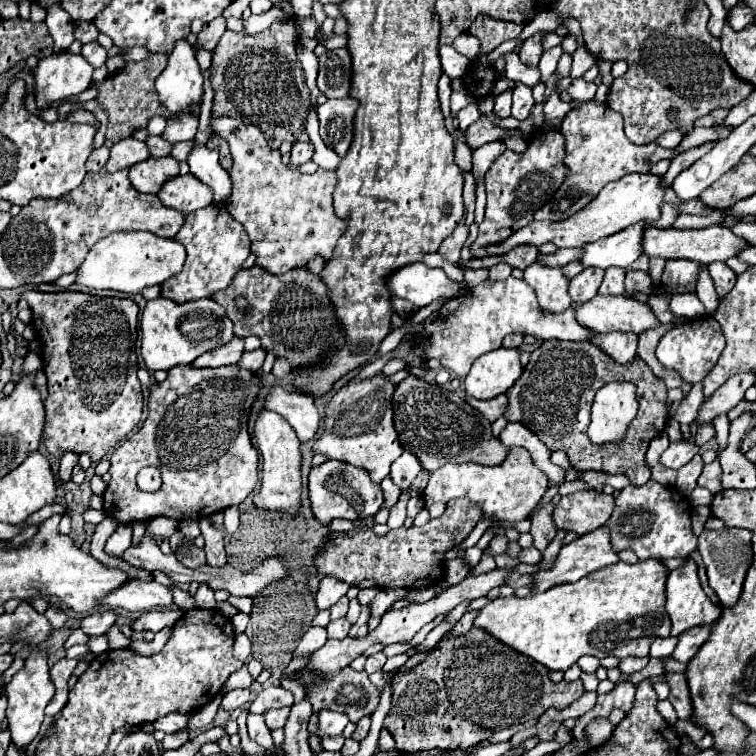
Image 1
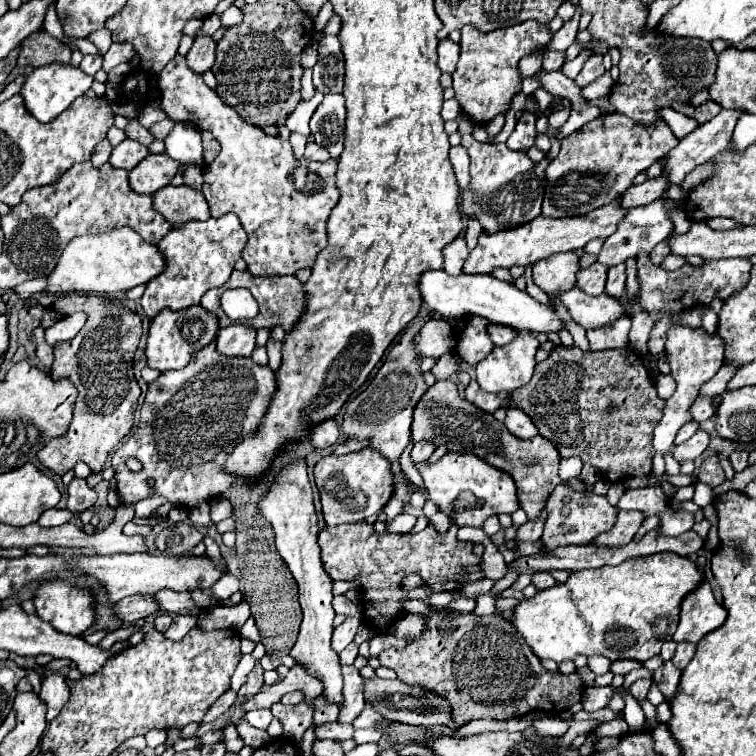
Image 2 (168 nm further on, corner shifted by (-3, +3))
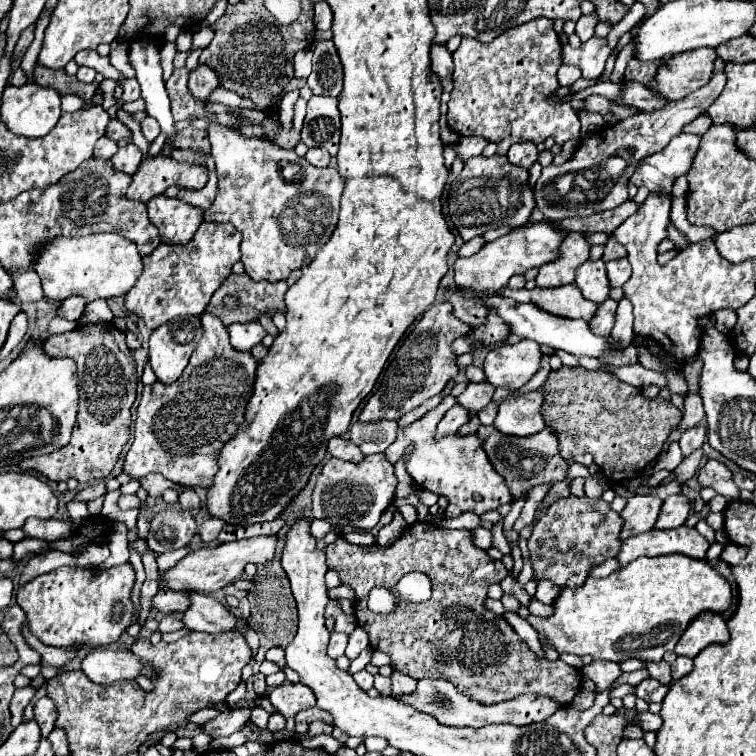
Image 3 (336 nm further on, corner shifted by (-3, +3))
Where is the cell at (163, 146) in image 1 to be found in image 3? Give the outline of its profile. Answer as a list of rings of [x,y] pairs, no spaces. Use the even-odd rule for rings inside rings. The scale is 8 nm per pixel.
[[[112,118],[110,124],[106,126],[106,136],[108,136],[110,140],[118,142],[118,140],[122,140],[122,138],[130,138],[130,130],[128,130],[120,120]]]

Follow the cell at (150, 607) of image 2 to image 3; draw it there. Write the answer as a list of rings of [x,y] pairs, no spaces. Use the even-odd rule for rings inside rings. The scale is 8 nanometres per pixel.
[[[164,590],[158,592],[152,600],[154,608],[160,612],[186,612],[190,602],[190,592],[176,592],[176,590]]]

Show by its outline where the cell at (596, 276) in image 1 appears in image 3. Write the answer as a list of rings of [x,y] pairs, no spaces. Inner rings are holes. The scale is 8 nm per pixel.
[[[588,260],[584,262],[578,270],[576,270],[576,282],[574,282],[582,296],[590,302],[604,302],[608,298],[610,286],[608,286],[608,278],[606,278],[606,268],[604,268],[604,260]]]

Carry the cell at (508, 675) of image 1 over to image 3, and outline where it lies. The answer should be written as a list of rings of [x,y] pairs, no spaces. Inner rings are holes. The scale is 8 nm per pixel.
[[[414,522],[402,532],[402,536],[392,546],[386,548],[382,546],[360,548],[348,544],[344,538],[338,538],[326,550],[326,563],[338,572],[342,584],[350,584],[350,588],[356,592],[356,620],[368,632],[372,649],[388,654],[402,674],[408,674],[412,678],[442,676],[444,680],[450,680],[458,690],[462,690],[462,694],[470,696],[480,704],[496,704],[512,700],[526,692],[534,692],[544,696],[556,696],[556,702],[560,702],[562,706],[570,706],[572,698],[578,694],[582,686],[582,676],[576,668],[564,664],[562,660],[550,662],[546,658],[538,658],[508,622],[498,622],[500,618],[486,610],[484,602],[488,598],[488,586],[500,584],[508,576],[508,572],[502,562],[492,560],[484,550],[472,544],[470,530],[440,530],[430,522]],[[414,570],[424,572],[430,578],[432,582],[430,600],[420,604],[406,602],[406,610],[396,610],[394,614],[388,616],[374,614],[368,610],[366,600],[368,592],[374,586],[386,584],[386,588],[394,592],[398,580]]]

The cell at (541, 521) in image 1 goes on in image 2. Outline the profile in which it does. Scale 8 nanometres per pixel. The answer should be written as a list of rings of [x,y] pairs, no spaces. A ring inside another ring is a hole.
[[[444,354],[438,358],[438,362],[432,366],[432,374],[436,376],[436,384],[432,384],[422,398],[418,400],[414,408],[414,420],[412,420],[412,432],[410,438],[412,442],[418,440],[428,440],[434,446],[446,446],[448,452],[472,452],[484,462],[510,472],[516,486],[518,486],[518,500],[522,510],[528,514],[528,520],[540,518],[542,510],[546,508],[546,500],[550,492],[562,482],[558,476],[558,460],[560,454],[554,448],[552,442],[544,440],[542,436],[534,436],[532,440],[520,440],[508,432],[508,428],[498,422],[492,414],[476,408],[470,404],[466,398],[460,398],[456,392],[456,384],[452,380],[442,380],[450,378],[458,368],[462,360],[456,354]]]

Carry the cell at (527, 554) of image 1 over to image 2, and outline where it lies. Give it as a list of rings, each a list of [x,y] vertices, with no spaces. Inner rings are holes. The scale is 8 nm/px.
[[[544,512],[544,516],[540,516],[540,520],[536,520],[536,522],[530,522],[530,520],[528,520],[524,526],[518,528],[518,534],[516,534],[514,542],[520,544],[520,542],[536,542],[536,540],[540,540],[542,528],[544,528],[544,520],[546,520],[546,512]]]

